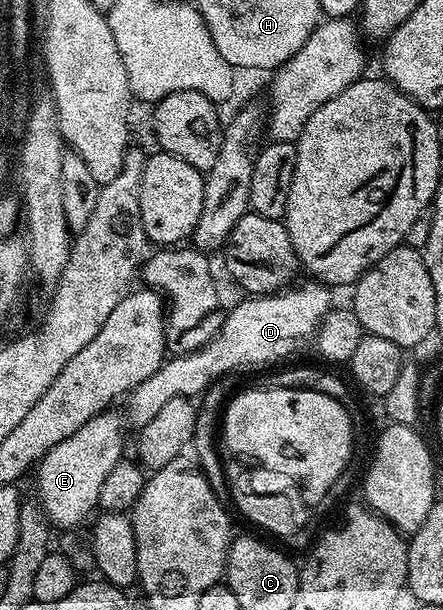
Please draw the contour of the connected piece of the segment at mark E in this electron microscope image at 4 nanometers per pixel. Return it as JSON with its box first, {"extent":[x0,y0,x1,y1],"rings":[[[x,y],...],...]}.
{"extent":[36,412,126,527],"rings":[[[105,412],[94,416],[74,436],[62,440],[38,463],[36,474],[36,490],[40,507],[44,509],[49,523],[53,527],[79,527],[83,518],[98,506],[98,492],[102,483],[114,464],[118,464],[125,457],[124,454],[124,426],[126,422],[113,412]]]}

